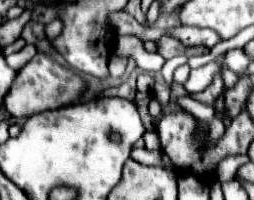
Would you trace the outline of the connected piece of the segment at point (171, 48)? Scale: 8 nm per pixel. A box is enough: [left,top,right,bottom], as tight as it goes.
[158,36,184,58]

